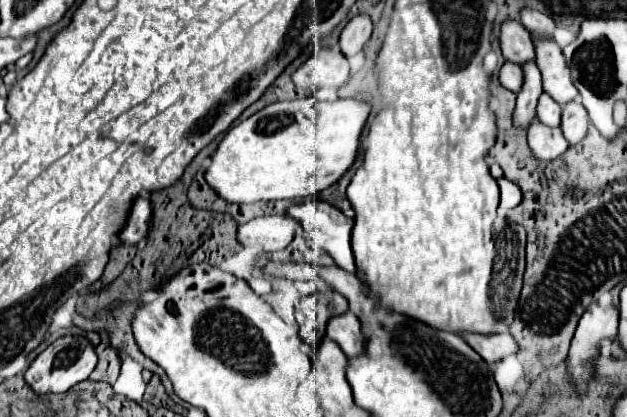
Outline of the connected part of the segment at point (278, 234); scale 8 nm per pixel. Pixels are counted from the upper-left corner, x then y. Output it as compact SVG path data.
M264 215L238 227L238 241L246 247L262 247L262 251L284 249L296 231L296 221L284 215Z

